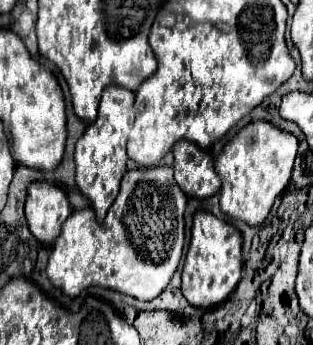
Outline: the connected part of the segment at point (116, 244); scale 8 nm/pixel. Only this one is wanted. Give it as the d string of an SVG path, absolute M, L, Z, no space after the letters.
M169 166L127 170L121 180L121 192L113 202L113 206L109 208L103 222L95 220L93 208L71 212L71 216L63 224L63 232L59 234L59 238L53 242L51 248L51 256L47 264L47 276L51 284L71 298L79 296L79 292L89 286L111 288L143 302L157 298L165 290L165 286L169 284L171 276L175 274L181 262L183 240L185 240L183 236L185 202L187 196L183 194L183 190L179 190L173 178L173 170Z

